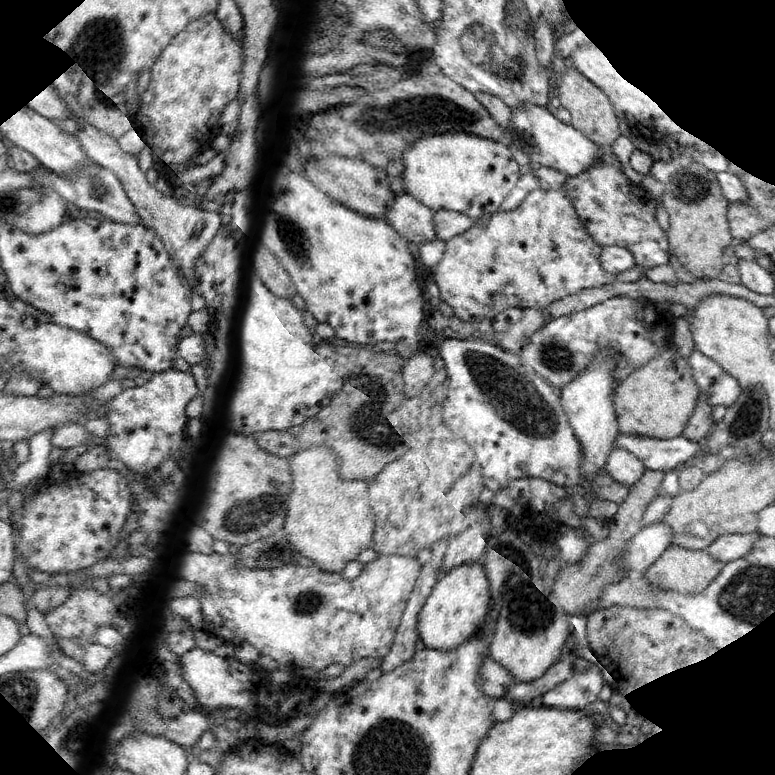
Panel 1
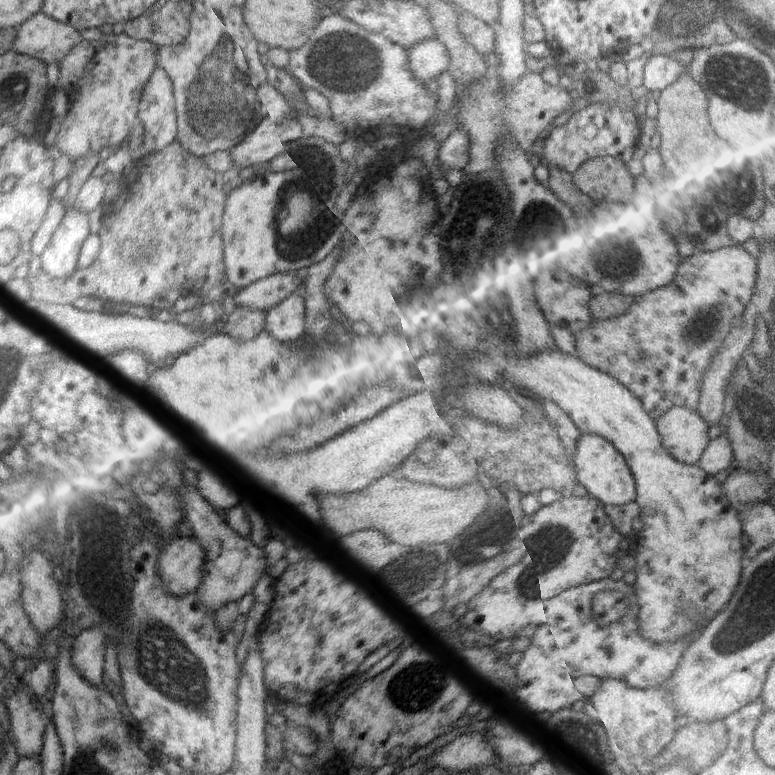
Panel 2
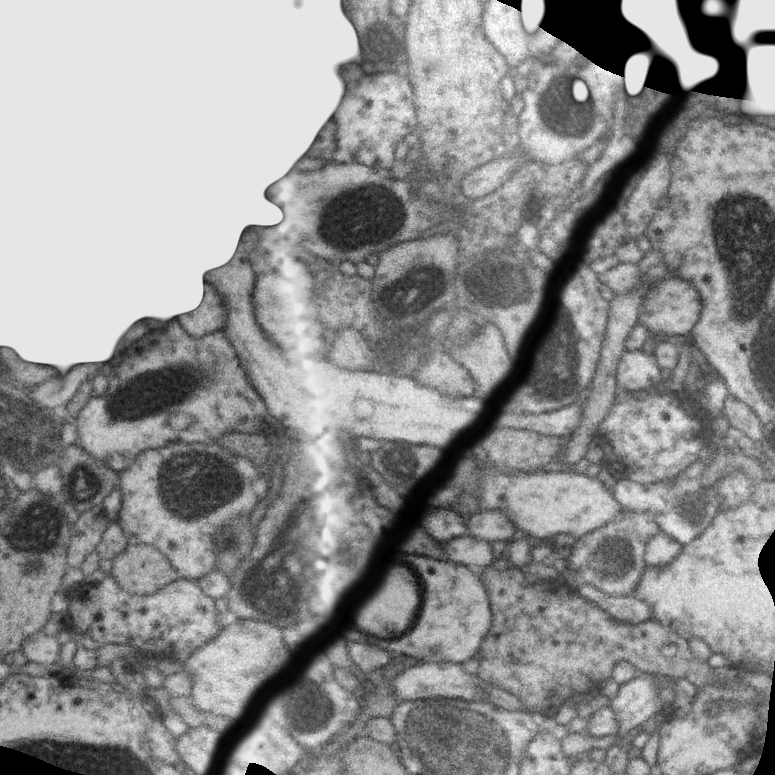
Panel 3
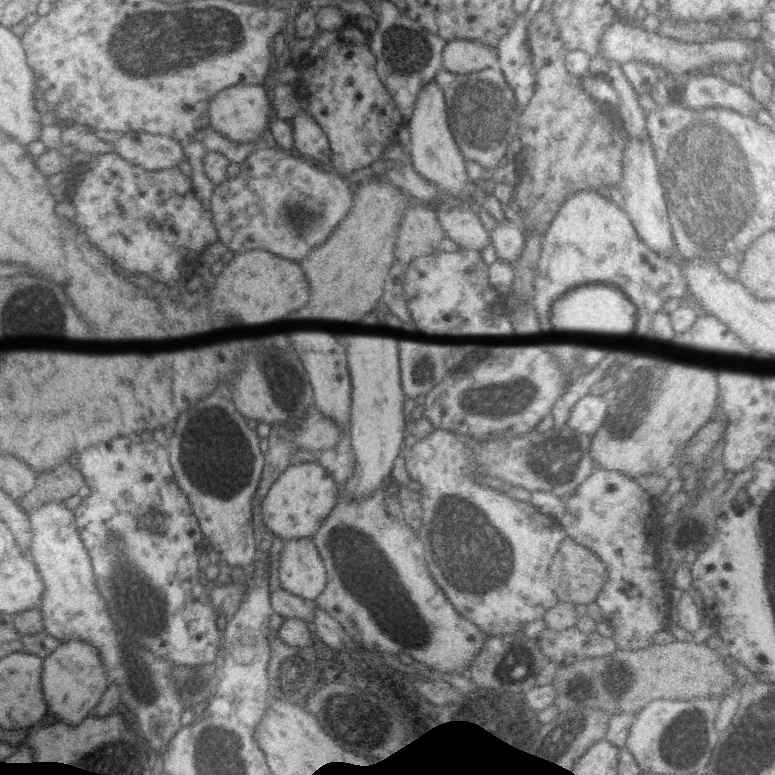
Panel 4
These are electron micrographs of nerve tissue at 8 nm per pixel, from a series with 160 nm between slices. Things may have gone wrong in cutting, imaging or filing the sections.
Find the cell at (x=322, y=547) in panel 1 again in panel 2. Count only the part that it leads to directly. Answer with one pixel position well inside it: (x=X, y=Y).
(x=435, y=517)

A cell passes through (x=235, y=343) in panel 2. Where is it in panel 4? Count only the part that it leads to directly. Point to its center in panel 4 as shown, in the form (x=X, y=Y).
(x=434, y=155)

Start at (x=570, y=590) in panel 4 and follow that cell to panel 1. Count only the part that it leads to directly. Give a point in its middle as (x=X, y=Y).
(x=656, y=401)

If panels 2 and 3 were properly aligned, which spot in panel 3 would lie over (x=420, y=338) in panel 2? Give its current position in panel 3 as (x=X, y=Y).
(x=389, y=450)

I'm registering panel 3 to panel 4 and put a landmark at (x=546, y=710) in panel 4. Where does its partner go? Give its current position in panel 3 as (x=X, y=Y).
(x=29, y=493)

